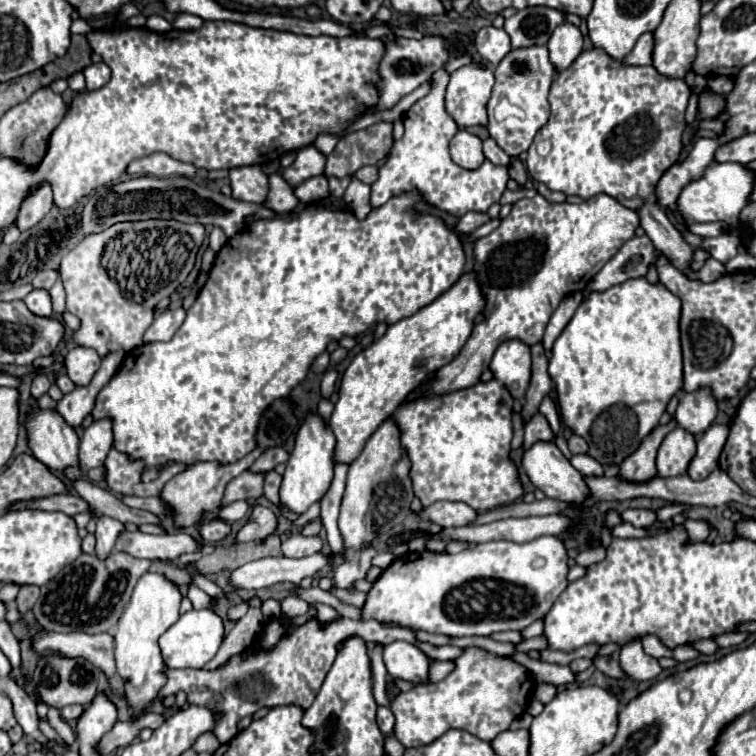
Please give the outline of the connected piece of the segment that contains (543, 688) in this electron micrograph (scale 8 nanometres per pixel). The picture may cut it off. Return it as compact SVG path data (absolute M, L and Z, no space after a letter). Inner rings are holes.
M546 683L536 685L536 699L540 699L542 703L552 701L554 695L556 695L556 687L554 687L554 685L546 685Z

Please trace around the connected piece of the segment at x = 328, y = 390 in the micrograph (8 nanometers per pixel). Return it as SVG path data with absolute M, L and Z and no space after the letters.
M333 369L326 371L325 374L323 375L321 381L321 395L324 398L329 399L330 396L335 391L335 384L337 378L338 378L338 373Z

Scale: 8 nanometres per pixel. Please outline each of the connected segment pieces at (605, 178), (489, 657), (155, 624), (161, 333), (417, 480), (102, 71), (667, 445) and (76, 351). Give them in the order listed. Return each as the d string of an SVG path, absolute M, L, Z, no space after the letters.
M588 49L578 55L578 59L562 71L556 71L556 77L550 87L550 119L534 137L534 143L528 149L526 167L532 179L544 183L550 191L560 191L564 195L578 195L582 199L594 197L598 193L606 193L620 201L624 207L630 207L638 213L640 225L646 235L652 239L654 247L666 253L666 257L676 265L676 269L684 271L692 279L700 281L716 281L726 269L720 261L708 259L700 271L692 271L692 247L684 241L682 233L676 229L674 221L656 201L656 181L664 175L664 171L674 165L682 151L682 133L686 129L684 111L690 99L690 87L684 79L664 77L656 73L652 65L624 65L604 53L604 49Z
M470 647L464 651L462 657L456 661L456 669L442 679L440 683L430 683L430 685L418 685L412 687L406 693L398 693L396 699L392 701L390 709L396 717L396 727L394 727L394 737L404 745L404 747L420 747L436 741L440 735L444 735L448 729L464 729L482 741L492 741L500 731L506 731L514 717L520 717L530 701L530 693L534 689L534 679L530 671L510 659L496 657L484 649Z
M144 573L138 579L132 599L116 625L116 633L114 633L116 671L124 679L124 695L132 717L146 713L146 709L152 705L152 701L166 683L168 667L164 665L158 639L166 629L170 629L178 621L180 601L182 595L172 581L168 581L158 573Z
M178 307L178 309L166 309L164 313L160 313L154 319L154 323L144 333L144 343L170 341L174 337L174 333L178 331L178 327L182 325L184 317L186 317L186 311L182 307Z
M500 381L438 397L420 397L394 411L402 431L402 447L412 461L414 493L424 507L436 501L464 501L476 511L514 503L524 495L518 469L510 459L512 397Z
M94 63L94 65L84 69L84 77L86 77L88 91L100 89L110 81L110 67L106 63Z
M676 427L672 429L660 449L658 449L658 457L656 457L656 469L660 477L676 477L676 475L684 475L688 471L688 465L692 461L692 457L696 455L696 441L694 437Z
M74 347L68 351L66 359L66 373L74 381L74 385L88 385L94 377L94 373L100 367L100 355L90 347Z

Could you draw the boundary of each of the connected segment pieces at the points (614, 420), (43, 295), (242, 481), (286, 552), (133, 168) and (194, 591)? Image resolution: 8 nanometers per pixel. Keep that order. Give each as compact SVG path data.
M640 277L640 279L630 279L622 285L614 285L604 293L590 293L590 297L580 303L580 307L576 309L572 321L566 325L562 335L556 339L554 349L552 349L552 359L550 359L550 377L556 383L556 395L558 395L558 407L560 407L562 423L574 435L580 435L582 439L586 439L586 443L588 443L586 455L600 461L600 465L604 465L604 467L606 465L620 465L626 457L630 457L638 449L640 441L644 437L648 437L648 433L652 433L652 429L658 425L662 413L666 411L668 401L682 389L682 351L680 351L678 321L680 321L680 299L676 295L672 295L662 283L650 285L644 277Z
M32 289L26 297L24 297L26 307L40 317L52 317L52 299L50 293L46 289Z
M244 471L240 477L234 477L228 483L228 489L224 491L224 501L220 501L220 507L226 507L240 499L258 499L262 495L262 483L264 483L262 473Z
M300 533L290 535L282 543L282 555L284 557L304 557L318 553L322 549L322 541L318 537L302 537Z
M152 153L148 157L136 159L128 165L128 173L132 176L170 177L170 175L182 175L182 177L194 177L196 167L190 163L182 163L172 159L166 153Z
M192 583L192 585L190 585L190 589L188 589L188 599L192 601L192 605L194 605L196 609L212 607L212 597L210 597L210 595L206 595L202 589L198 589L194 583Z

